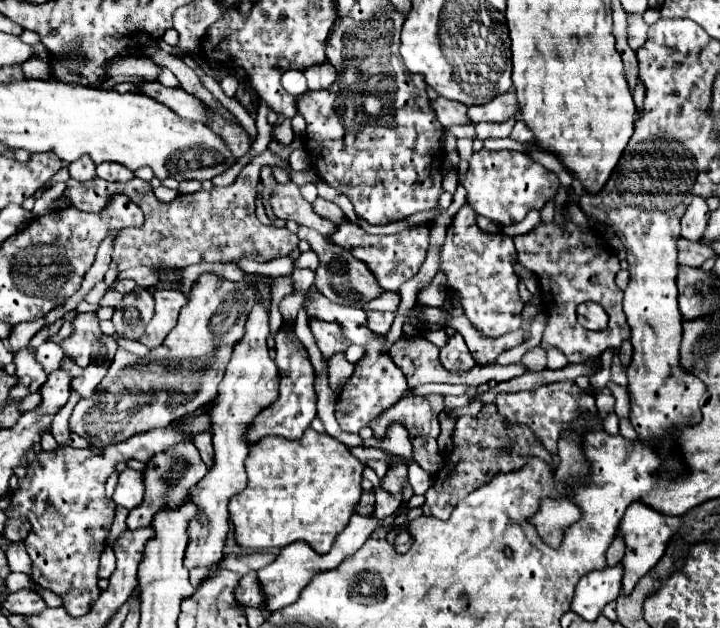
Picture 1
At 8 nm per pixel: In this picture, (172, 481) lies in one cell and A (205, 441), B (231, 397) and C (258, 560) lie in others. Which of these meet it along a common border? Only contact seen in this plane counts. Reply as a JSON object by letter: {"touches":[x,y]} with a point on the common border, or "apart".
{"A":{"touches":[199,453]},"B":{"touches":[199,481]},"C":"apart"}

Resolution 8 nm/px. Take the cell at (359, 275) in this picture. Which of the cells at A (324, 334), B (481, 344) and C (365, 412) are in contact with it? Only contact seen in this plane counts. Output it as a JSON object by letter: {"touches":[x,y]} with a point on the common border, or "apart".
{"A":"apart","B":"apart","C":{"touches":[336,301]}}

